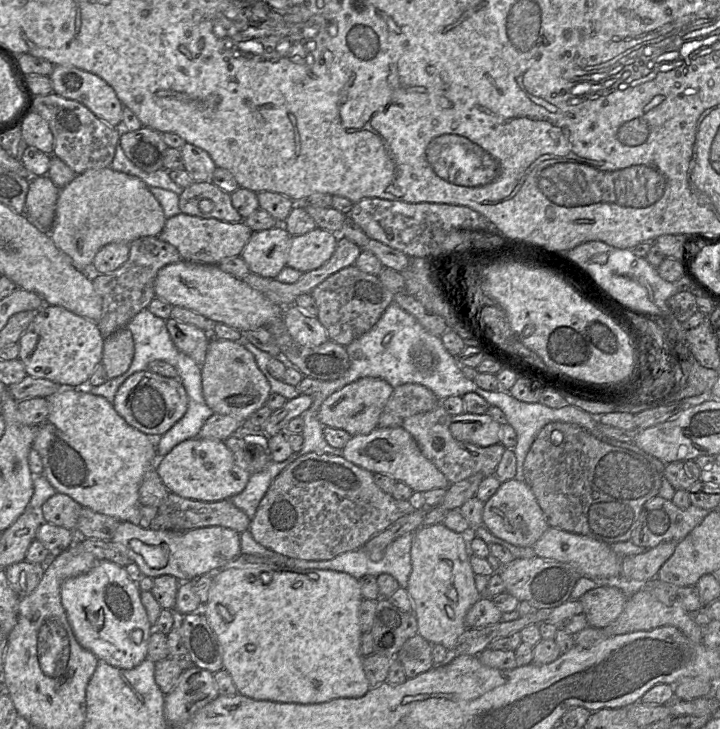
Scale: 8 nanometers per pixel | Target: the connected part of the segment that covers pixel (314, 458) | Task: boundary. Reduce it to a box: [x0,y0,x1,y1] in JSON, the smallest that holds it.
[249,452,404,561]

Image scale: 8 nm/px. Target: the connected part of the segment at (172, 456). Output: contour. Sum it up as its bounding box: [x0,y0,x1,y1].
[155,437,251,502]

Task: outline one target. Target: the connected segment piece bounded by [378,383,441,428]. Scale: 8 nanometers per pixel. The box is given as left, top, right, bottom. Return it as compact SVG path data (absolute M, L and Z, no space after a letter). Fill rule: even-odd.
M407 383L397 386L379 417L378 427L401 427L406 418L429 412L440 403L437 396L423 385Z

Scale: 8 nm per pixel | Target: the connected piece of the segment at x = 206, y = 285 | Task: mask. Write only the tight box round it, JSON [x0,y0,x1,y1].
[154,260,285,332]

